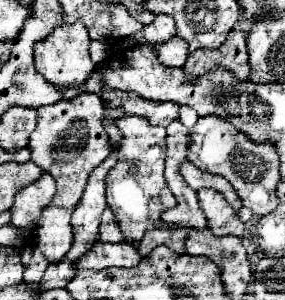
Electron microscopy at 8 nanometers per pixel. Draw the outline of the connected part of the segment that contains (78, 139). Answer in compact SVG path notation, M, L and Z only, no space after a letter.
M79 94L73 100L59 100L55 104L37 108L37 128L31 134L29 150L31 162L41 170L49 172L57 182L57 192L49 208L43 210L37 224L37 248L49 258L49 262L59 262L73 244L71 214L79 204L89 174L109 156L111 140L101 124L103 102L99 94Z

